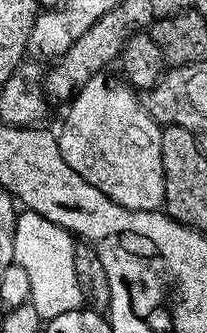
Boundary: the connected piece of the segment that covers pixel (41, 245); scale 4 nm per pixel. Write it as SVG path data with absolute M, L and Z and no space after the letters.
M24 209L16 217L16 238L19 250L28 251L26 266L34 276L35 290L45 291L49 301L56 303L57 312L81 310L84 294L80 292L78 273L74 265L78 243L71 233L54 225L54 221L46 221L46 217Z

